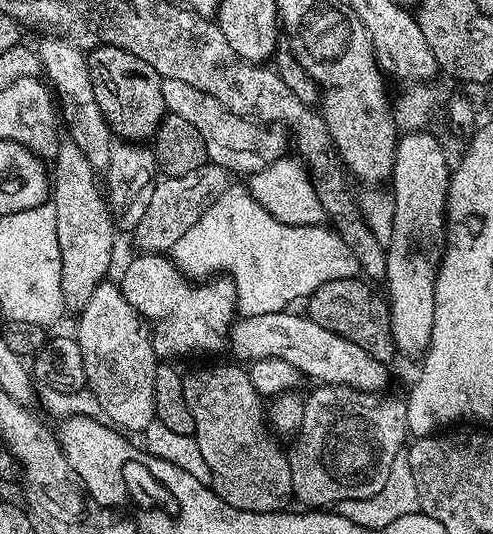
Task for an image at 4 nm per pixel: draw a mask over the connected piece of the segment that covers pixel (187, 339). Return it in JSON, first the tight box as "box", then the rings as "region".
{"box":[119,254,237,357],"region":[[[164,254],[136,256],[119,278],[121,295],[142,317],[153,317],[151,323],[153,351],[158,357],[193,355],[196,351],[225,351],[228,332],[235,322],[237,290],[228,277],[208,281],[190,281]]]}

